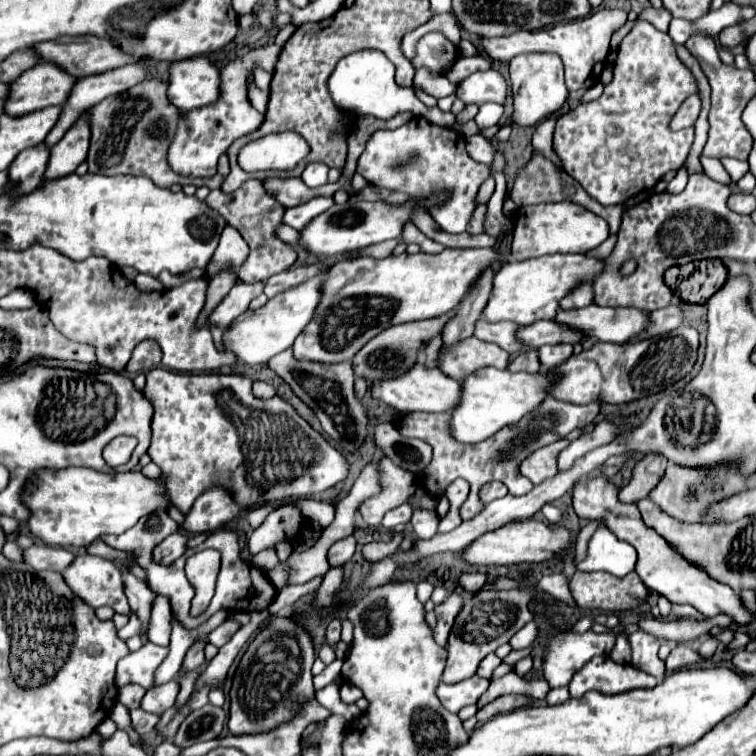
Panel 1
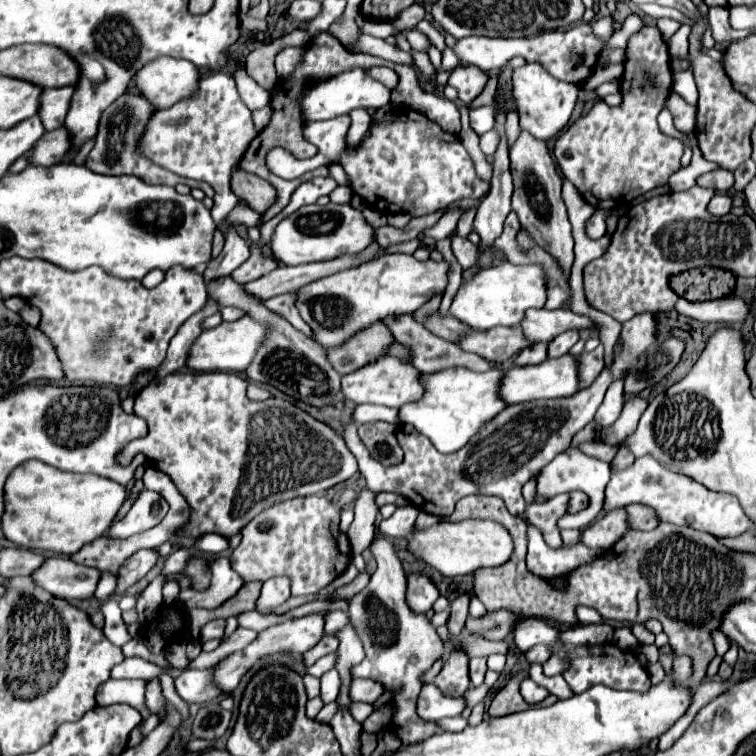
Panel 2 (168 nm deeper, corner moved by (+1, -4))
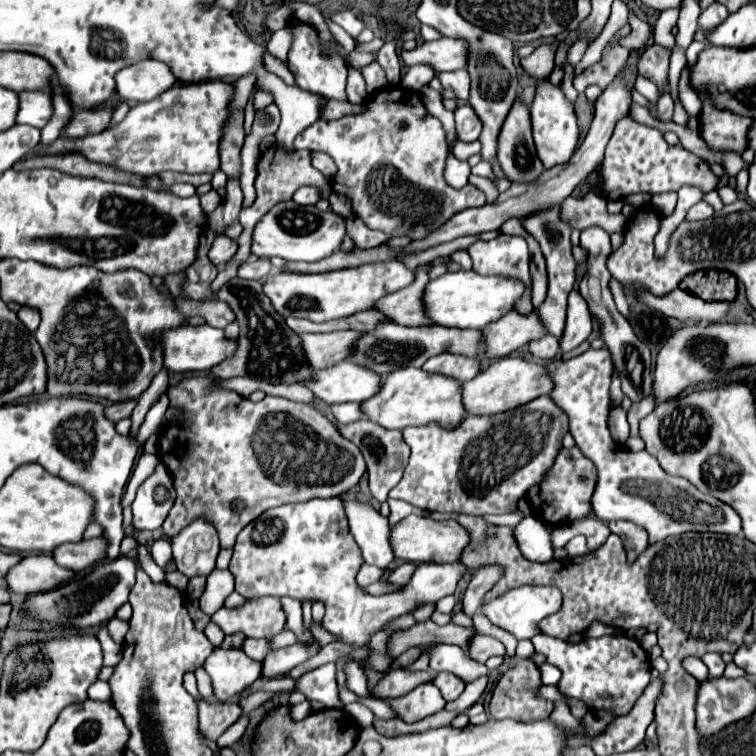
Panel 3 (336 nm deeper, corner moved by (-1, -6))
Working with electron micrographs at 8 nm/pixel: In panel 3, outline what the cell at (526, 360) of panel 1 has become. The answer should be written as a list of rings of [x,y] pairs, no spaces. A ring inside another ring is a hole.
[[[547,334],[547,336],[543,336],[543,338],[535,340],[535,342],[531,342],[529,348],[531,348],[533,356],[543,358],[547,362],[559,356],[559,340],[555,336],[551,336],[551,334]]]

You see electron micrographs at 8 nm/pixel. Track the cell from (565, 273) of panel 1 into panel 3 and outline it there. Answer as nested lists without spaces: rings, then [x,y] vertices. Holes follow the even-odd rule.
[[[473,270],[465,272],[447,272],[437,280],[429,280],[423,290],[423,308],[425,316],[439,326],[453,326],[453,328],[475,328],[481,330],[489,322],[499,320],[507,314],[513,304],[523,296],[525,286],[515,278],[505,276],[481,276]]]

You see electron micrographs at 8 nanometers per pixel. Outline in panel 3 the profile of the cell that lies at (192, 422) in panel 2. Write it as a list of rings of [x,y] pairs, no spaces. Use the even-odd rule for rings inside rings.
[[[203,376],[188,377],[177,386],[169,388],[167,394],[169,394],[169,400],[171,400],[171,406],[177,406],[181,410],[181,414],[177,416],[175,422],[171,422],[163,432],[161,432],[161,452],[159,452],[159,458],[167,464],[169,472],[173,474],[173,480],[175,480],[175,490],[177,490],[177,500],[169,512],[169,516],[165,518],[163,522],[163,532],[173,538],[175,534],[179,534],[181,530],[188,526],[191,522],[197,518],[197,516],[207,516],[213,526],[217,528],[219,542],[221,542],[221,548],[233,548],[235,544],[235,538],[237,534],[251,522],[255,520],[257,516],[263,514],[263,504],[269,504],[271,506],[277,506],[277,504],[289,504],[289,502],[303,502],[303,500],[309,500],[309,498],[333,498],[333,496],[343,496],[345,492],[349,492],[353,486],[357,486],[357,482],[361,480],[361,476],[365,474],[365,460],[363,460],[363,454],[359,452],[359,448],[355,448],[347,438],[343,438],[339,434],[339,430],[335,428],[335,424],[325,418],[323,414],[319,414],[317,410],[313,410],[311,406],[303,404],[303,402],[293,402],[293,400],[287,400],[287,398],[279,398],[279,396],[265,396],[261,402],[251,402],[243,396],[239,396],[237,392],[231,392],[231,390],[213,390],[213,392],[207,392],[211,384],[211,378],[203,378]]]

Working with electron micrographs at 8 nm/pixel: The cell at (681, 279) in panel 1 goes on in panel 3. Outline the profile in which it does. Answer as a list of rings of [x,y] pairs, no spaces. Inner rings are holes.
[[[699,270],[687,276],[679,288],[707,302],[733,302],[737,296],[737,278],[727,270]]]

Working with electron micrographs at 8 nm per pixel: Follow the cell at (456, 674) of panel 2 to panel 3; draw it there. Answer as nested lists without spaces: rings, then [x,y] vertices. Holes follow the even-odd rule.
[[[447,672],[437,674],[433,684],[441,690],[441,694],[447,702],[459,698],[459,694],[465,690],[465,682],[461,682],[461,678],[457,678],[455,674],[447,674]]]

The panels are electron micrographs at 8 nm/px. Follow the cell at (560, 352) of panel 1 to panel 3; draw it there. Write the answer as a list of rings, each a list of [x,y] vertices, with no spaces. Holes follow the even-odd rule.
[[[571,290],[569,306],[567,306],[567,326],[561,338],[561,350],[567,352],[577,348],[583,340],[589,338],[591,328],[593,328],[593,318],[589,314],[587,302],[577,290]]]

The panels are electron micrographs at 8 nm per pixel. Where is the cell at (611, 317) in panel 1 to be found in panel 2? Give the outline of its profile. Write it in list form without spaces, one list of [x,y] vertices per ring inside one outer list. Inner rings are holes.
[[[529,310],[521,322],[525,336],[533,342],[551,342],[555,336],[567,330],[593,330],[599,328],[589,316],[575,314],[573,310]]]

